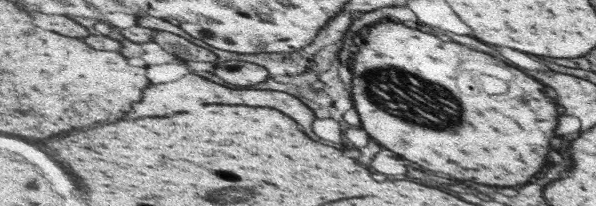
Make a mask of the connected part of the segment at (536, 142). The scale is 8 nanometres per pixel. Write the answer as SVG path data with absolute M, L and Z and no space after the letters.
M381 21L379 24L369 28L367 42L362 44L357 52L354 52L350 68L351 84L353 84L353 88L351 88L352 101L361 118L361 126L369 132L369 136L373 140L377 140L387 150L399 154L401 158L411 160L411 162L419 164L421 168L427 168L427 170L433 170L433 172L443 172L443 174L449 174L449 176L459 178L459 180L477 180L479 184L487 184L487 186L527 184L527 182L531 182L535 178L537 172L543 170L543 164L545 164L547 152L549 152L549 140L555 136L555 128L557 128L557 110L555 110L553 98L543 94L543 84L535 82L533 78L529 78L521 70L517 70L513 66L507 66L505 62L501 62L501 60L497 60L497 58L493 58L489 54L471 50L471 48L467 48L463 44L443 42L441 38L437 38L433 34L427 34L427 32L421 32L421 30L415 30L415 28L411 30L411 28L403 26L403 24L389 21Z

